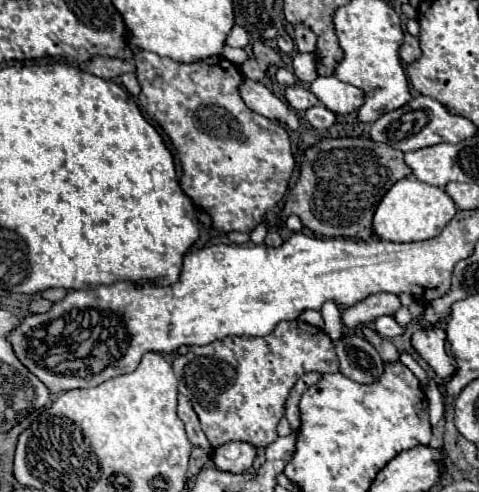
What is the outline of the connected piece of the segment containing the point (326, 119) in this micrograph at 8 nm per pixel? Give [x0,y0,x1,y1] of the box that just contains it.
[306,104,336,130]

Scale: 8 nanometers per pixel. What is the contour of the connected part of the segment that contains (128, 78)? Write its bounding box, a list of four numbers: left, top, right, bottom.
[120,74,140,98]

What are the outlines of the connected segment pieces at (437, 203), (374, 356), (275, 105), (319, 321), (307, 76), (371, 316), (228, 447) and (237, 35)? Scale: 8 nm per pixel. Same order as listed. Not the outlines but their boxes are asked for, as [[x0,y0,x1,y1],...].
[[372,176,456,242],[334,334,384,384],[238,78,298,130],[298,310,324,329],[294,52,316,82],[342,294,400,330],[212,442,256,474],[226,26,250,48]]

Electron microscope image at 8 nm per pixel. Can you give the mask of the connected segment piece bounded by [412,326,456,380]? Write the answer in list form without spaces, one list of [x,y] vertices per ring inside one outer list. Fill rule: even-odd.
[[[440,326],[420,328],[412,334],[412,346],[428,362],[428,366],[436,372],[436,376],[442,380],[450,378],[456,370],[454,360],[446,354],[444,340],[446,340],[446,334]]]

